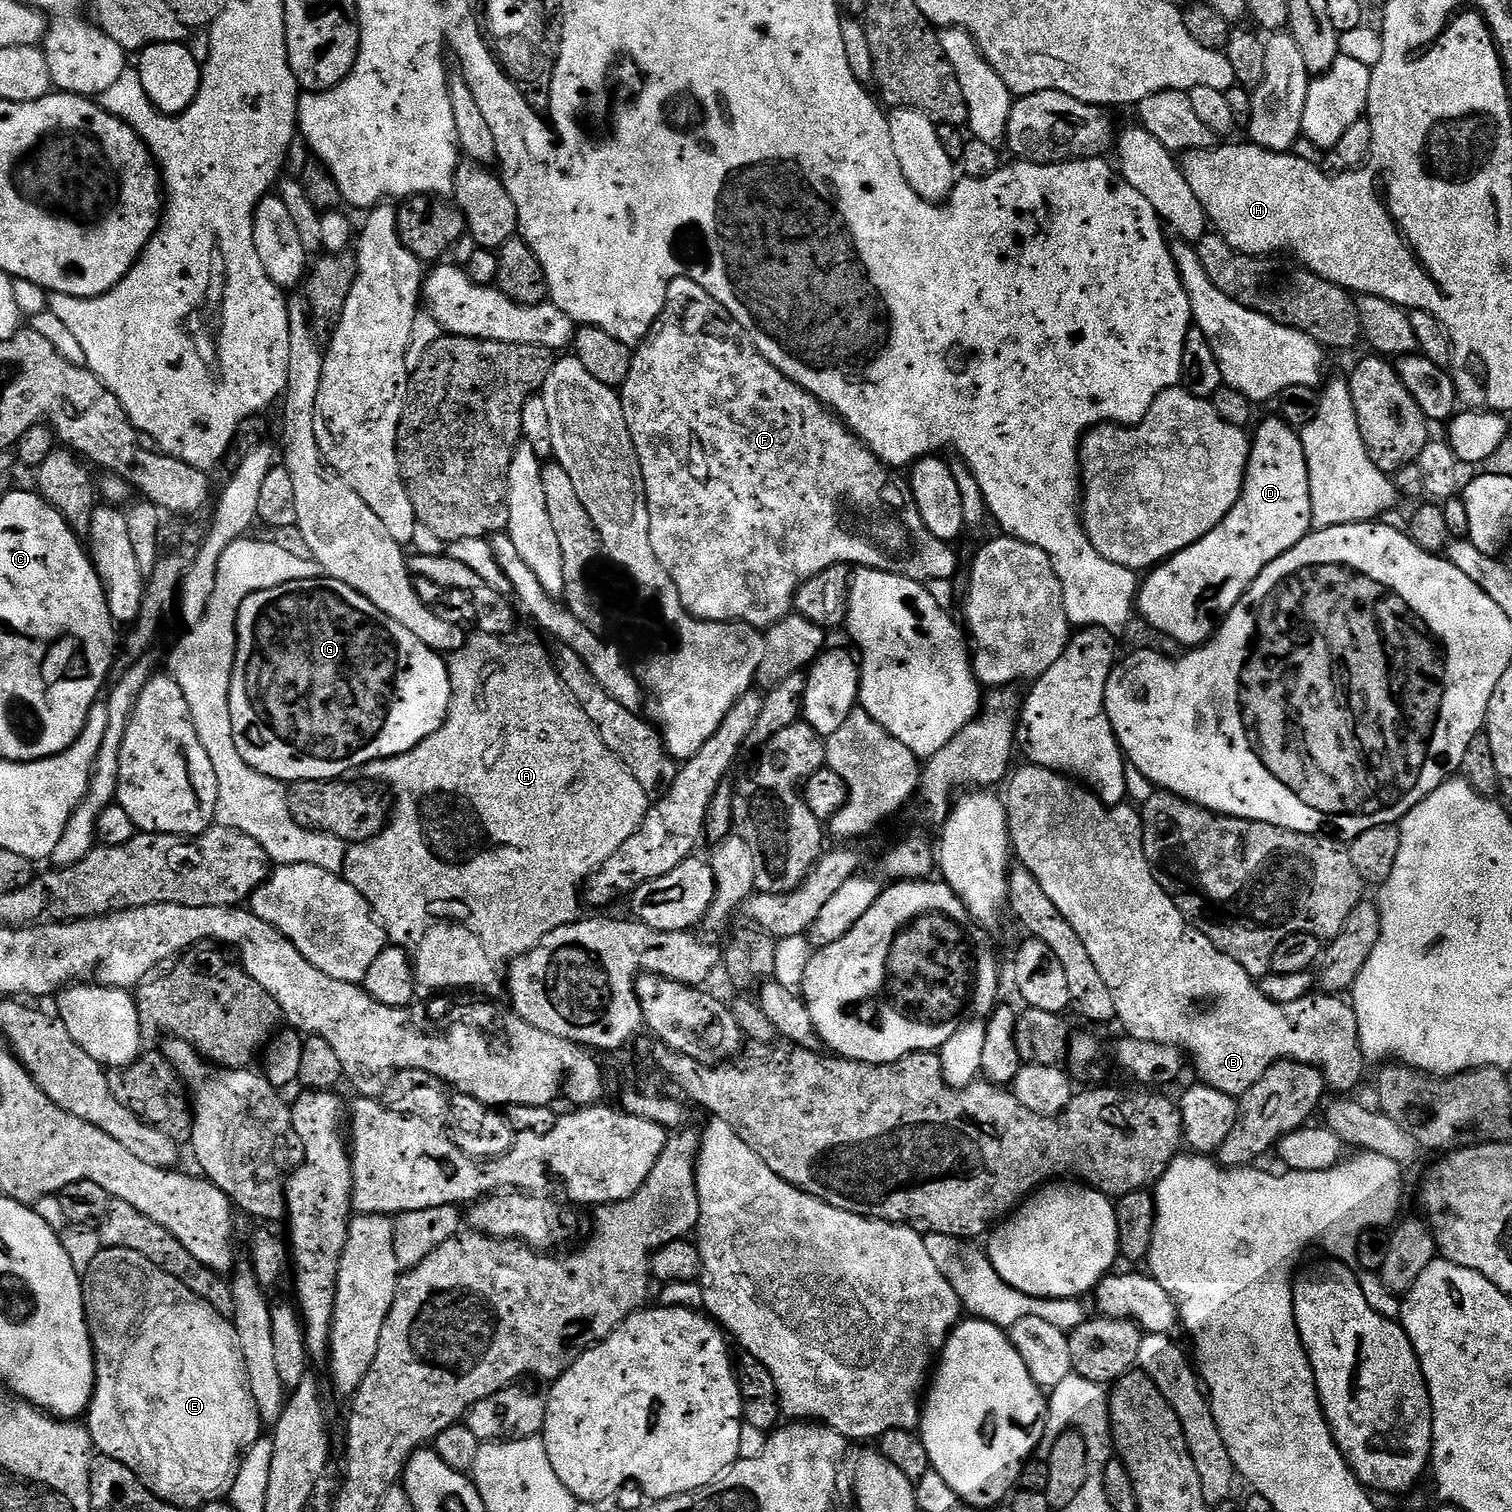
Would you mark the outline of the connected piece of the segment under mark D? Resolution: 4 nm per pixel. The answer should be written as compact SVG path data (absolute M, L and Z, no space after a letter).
M1279 418L1273 420L1264 420L1260 425L1257 423L1256 436L1251 437L1250 447L1248 450L1248 469L1244 475L1244 489L1238 498L1238 502L1230 510L1230 514L1226 514L1226 518L1222 518L1222 522L1218 522L1218 526L1214 526L1214 530L1210 530L1210 534L1206 534L1198 542L1194 542L1186 550L1182 550L1178 554L1174 554L1170 559L1162 564L1157 564L1155 568L1147 573L1148 576L1143 577L1142 583L1138 588L1138 612L1144 615L1144 620L1156 632L1161 632L1164 636L1169 636L1176 644L1188 644L1184 646L1199 646L1208 643L1212 639L1218 625L1228 615L1228 611L1244 597L1244 591L1252 585L1258 578L1258 574L1262 574L1262 570L1266 566L1270 566L1270 562L1274 562L1274 558L1278 558L1282 554L1286 554L1286 550L1290 550L1298 542L1302 542L1309 532L1313 531L1311 516L1311 494L1310 480L1308 478L1306 456L1303 454L1303 444L1301 441L1301 433L1295 428L1291 428L1286 421Z

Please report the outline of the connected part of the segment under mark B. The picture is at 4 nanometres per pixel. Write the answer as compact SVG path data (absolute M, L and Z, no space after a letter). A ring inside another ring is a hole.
M1025 763L1023 767L1020 769L1017 767L1007 777L1006 789L1008 788L1008 793L1003 793L1002 796L1008 810L1008 838L1011 851L1014 853L1015 859L1016 856L1020 859L1017 861L1022 867L1030 870L1030 874L1034 874L1034 878L1038 878L1038 886L1042 886L1042 890L1046 890L1046 898L1050 898L1050 902L1054 902L1054 906L1058 906L1058 914L1062 914L1062 918L1066 918L1066 922L1070 922L1074 934L1078 934L1078 938L1082 938L1082 946L1086 946L1086 951L1090 953L1090 959L1094 961L1094 966L1098 966L1098 974L1102 974L1102 982L1106 982L1106 987L1110 990L1110 998L1114 998L1116 1020L1128 1031L1125 1033L1131 1039L1173 1044L1175 1048L1179 1048L1184 1053L1190 1061L1191 1067L1192 1064L1196 1067L1195 1079L1199 1083L1210 1086L1214 1090L1222 1090L1222 1094L1230 1094L1237 1098L1248 1092L1250 1086L1254 1086L1254 1082L1258 1082L1258 1078L1262 1078L1262 1074L1266 1074L1268 1067L1277 1064L1280 1060L1297 1060L1299 1064L1309 1064L1311 1068L1321 1069L1324 1073L1325 1085L1331 1091L1333 1088L1336 1091L1333 1093L1336 1094L1351 1093L1348 1092L1351 1088L1359 1086L1360 1079L1364 1076L1366 1061L1360 1049L1356 1015L1347 999L1336 994L1319 994L1320 996L1309 994L1298 998L1298 1002L1276 1004L1270 998L1266 998L1253 976L1246 974L1246 970L1242 970L1242 966L1238 966L1238 962L1234 962L1234 958L1219 952L1214 946L1214 942L1210 942L1210 938L1206 938L1206 934L1202 934L1198 929L1192 927L1188 919L1180 913L1178 906L1174 906L1174 902L1166 894L1166 890L1162 890L1162 886L1158 886L1158 882L1146 862L1144 843L1142 842L1144 827L1140 821L1139 811L1135 807L1132 809L1128 808L1129 806L1109 806L1093 796L1087 788L1073 782L1067 776L1061 776L1059 772L1039 768L1037 764ZM1199 1000L1212 1000L1212 1005L1205 1012L1199 1012L1192 1005L1198 1003Z

